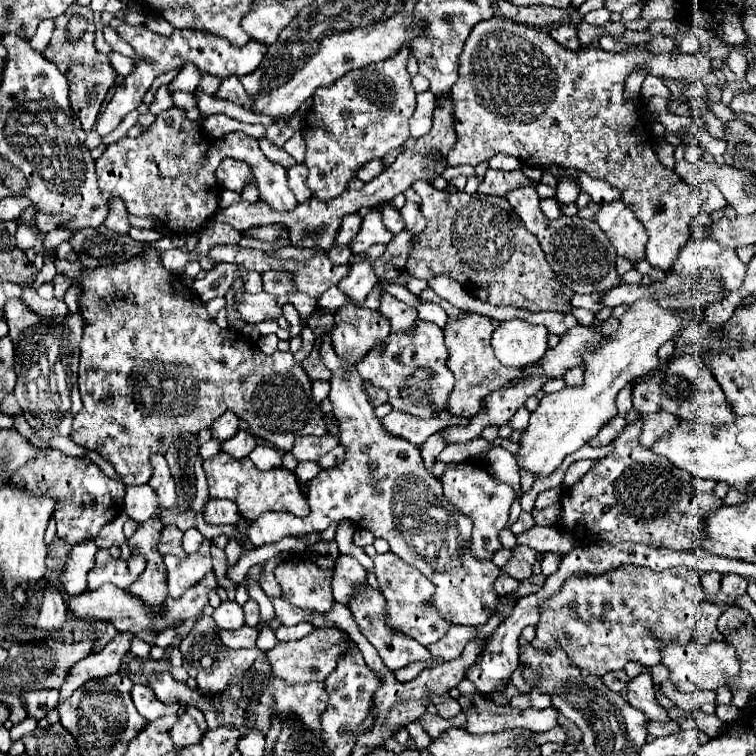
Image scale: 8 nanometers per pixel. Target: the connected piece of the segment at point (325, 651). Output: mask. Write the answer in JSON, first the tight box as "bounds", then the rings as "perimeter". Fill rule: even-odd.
{"bounds":[266,627,344,685],"perimeter":[[[330,627],[330,629],[314,629],[310,635],[306,635],[300,641],[288,641],[278,643],[274,649],[266,651],[266,659],[272,665],[274,677],[280,677],[288,685],[294,683],[310,683],[310,681],[324,681],[328,673],[336,667],[338,659],[344,653],[344,631]]]}

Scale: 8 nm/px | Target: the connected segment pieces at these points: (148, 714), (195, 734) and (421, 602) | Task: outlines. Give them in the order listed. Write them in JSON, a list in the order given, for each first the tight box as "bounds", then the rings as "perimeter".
[{"bounds":[132,683,166,721],"perimeter":[[[136,683],[132,687],[132,699],[134,699],[134,705],[136,705],[138,713],[142,717],[146,717],[148,721],[154,721],[154,719],[158,719],[158,717],[164,715],[164,709],[166,709],[164,703],[158,701],[156,695],[152,693],[152,689],[148,689],[146,685]]]},{"bounds":[170,713,204,747],"perimeter":[[[182,713],[174,729],[170,731],[170,737],[176,743],[176,747],[188,747],[188,745],[198,745],[200,737],[204,737],[204,731],[196,725],[196,721],[188,713]]]},{"bounds":[374,553,450,645],"perimeter":[[[384,553],[374,557],[374,575],[378,579],[378,587],[386,597],[386,625],[402,635],[416,639],[420,645],[436,643],[448,631],[450,623],[440,617],[434,607],[428,607],[426,601],[432,597],[430,581],[416,571],[416,567],[404,563],[394,553]]]}]

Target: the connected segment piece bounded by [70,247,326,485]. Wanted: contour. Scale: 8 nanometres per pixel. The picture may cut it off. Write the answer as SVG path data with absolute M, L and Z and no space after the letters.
M148 247L140 257L126 263L84 269L76 285L82 289L78 305L84 317L78 373L84 407L74 419L70 437L76 445L108 459L124 485L144 485L152 477L152 465L148 461L152 453L166 453L180 435L196 435L210 427L216 417L234 407L234 397L236 407L248 405L250 409L254 409L254 401L240 401L240 397L256 397L256 437L272 443L276 449L290 451L294 439L300 435L326 435L326 425L310 393L312 385L294 355L290 351L264 355L256 343L246 339L240 331L232 327L220 329L210 321L204 303L194 297L194 289L188 287L180 275L170 273L162 265L156 249Z

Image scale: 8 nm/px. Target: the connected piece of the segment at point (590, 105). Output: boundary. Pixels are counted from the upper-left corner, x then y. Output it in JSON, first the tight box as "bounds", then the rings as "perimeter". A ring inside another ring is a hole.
{"bounds":[444,17,726,271],"perimeter":[[[492,17],[488,21],[480,21],[470,33],[460,53],[460,69],[458,81],[454,87],[444,93],[444,97],[452,99],[454,107],[454,131],[456,131],[456,147],[448,153],[448,163],[456,165],[478,165],[488,161],[496,153],[506,153],[516,157],[530,167],[544,169],[548,165],[560,165],[570,169],[582,169],[592,179],[604,179],[612,187],[620,189],[622,201],[630,203],[636,211],[636,217],[642,221],[648,231],[646,243],[646,259],[650,265],[670,271],[670,265],[676,259],[676,251],[690,237],[690,221],[700,211],[718,211],[726,207],[724,195],[712,185],[702,185],[692,189],[676,173],[664,167],[654,153],[654,137],[650,137],[648,121],[638,121],[638,99],[632,103],[624,103],[624,81],[626,77],[640,69],[648,67],[650,75],[664,75],[670,79],[686,79],[698,81],[712,71],[710,59],[706,55],[690,55],[680,49],[668,53],[650,53],[646,43],[640,43],[630,49],[630,53],[608,53],[598,47],[568,51],[558,45],[546,31],[514,23],[504,17]],[[492,29],[492,51],[490,39],[486,31]]]}

